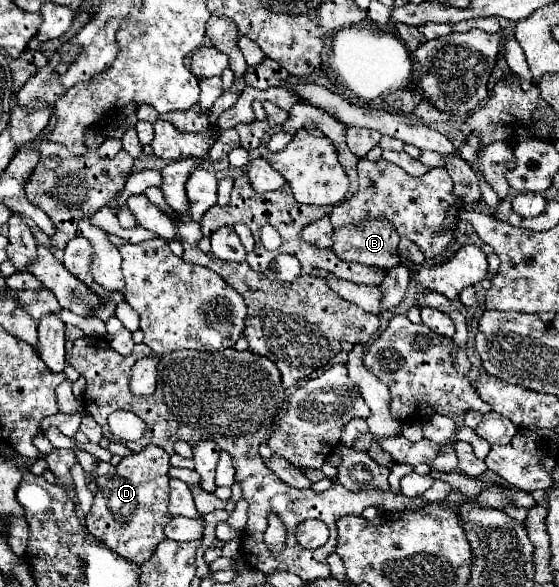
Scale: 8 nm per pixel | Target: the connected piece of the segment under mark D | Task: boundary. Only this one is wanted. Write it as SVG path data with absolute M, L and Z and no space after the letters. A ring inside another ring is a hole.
M146 446L142 452L132 454L122 458L122 462L118 464L114 474L106 474L98 478L98 492L94 496L94 504L86 516L86 528L88 532L98 538L100 542L104 542L110 550L118 552L122 558L132 560L136 564L144 564L146 560L150 560L150 556L154 554L156 546L166 538L164 536L164 526L170 522L170 514L168 514L168 474L166 470L170 468L168 462L168 454L164 450L160 450L158 446Z

